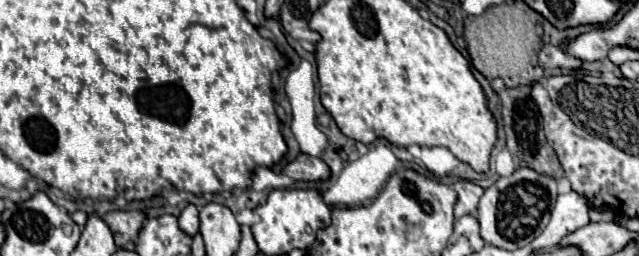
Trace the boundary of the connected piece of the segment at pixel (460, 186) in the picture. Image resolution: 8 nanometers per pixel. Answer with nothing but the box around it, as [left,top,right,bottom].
[452,180,482,218]

